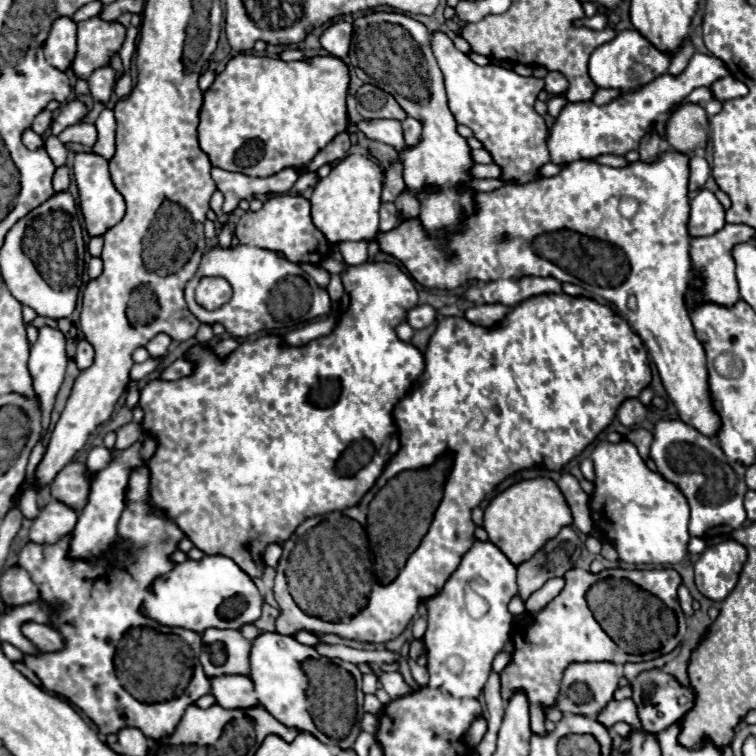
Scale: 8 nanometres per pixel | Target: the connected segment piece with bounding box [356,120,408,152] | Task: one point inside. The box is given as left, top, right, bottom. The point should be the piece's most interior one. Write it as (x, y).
(388, 131)

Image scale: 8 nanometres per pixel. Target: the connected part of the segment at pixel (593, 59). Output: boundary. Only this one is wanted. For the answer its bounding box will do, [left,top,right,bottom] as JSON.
[588,30,672,90]

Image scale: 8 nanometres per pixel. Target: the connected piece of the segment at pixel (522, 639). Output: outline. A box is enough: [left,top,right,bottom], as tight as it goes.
[500,567,640,736]

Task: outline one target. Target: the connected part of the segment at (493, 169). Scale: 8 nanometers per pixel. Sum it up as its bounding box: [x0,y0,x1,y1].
[472,164,500,178]

